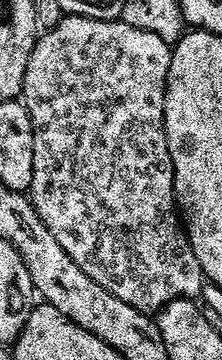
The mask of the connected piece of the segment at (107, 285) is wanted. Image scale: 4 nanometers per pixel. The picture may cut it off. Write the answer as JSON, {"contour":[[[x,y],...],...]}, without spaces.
{"contour":[[[88,17],[62,18],[56,29],[42,34],[35,42],[35,50],[29,59],[29,67],[25,71],[25,83],[21,101],[26,106],[35,129],[35,158],[33,159],[33,181],[29,190],[31,204],[37,215],[53,231],[53,239],[65,247],[65,255],[93,279],[109,295],[121,299],[121,303],[129,303],[137,311],[148,315],[157,315],[169,303],[174,301],[195,301],[203,293],[205,278],[203,268],[191,246],[184,222],[181,220],[181,210],[175,195],[175,168],[173,155],[169,151],[169,139],[165,131],[165,99],[167,98],[167,80],[171,66],[172,46],[164,39],[153,35],[149,31],[138,30],[129,26],[122,19],[118,21],[98,21]]]}

